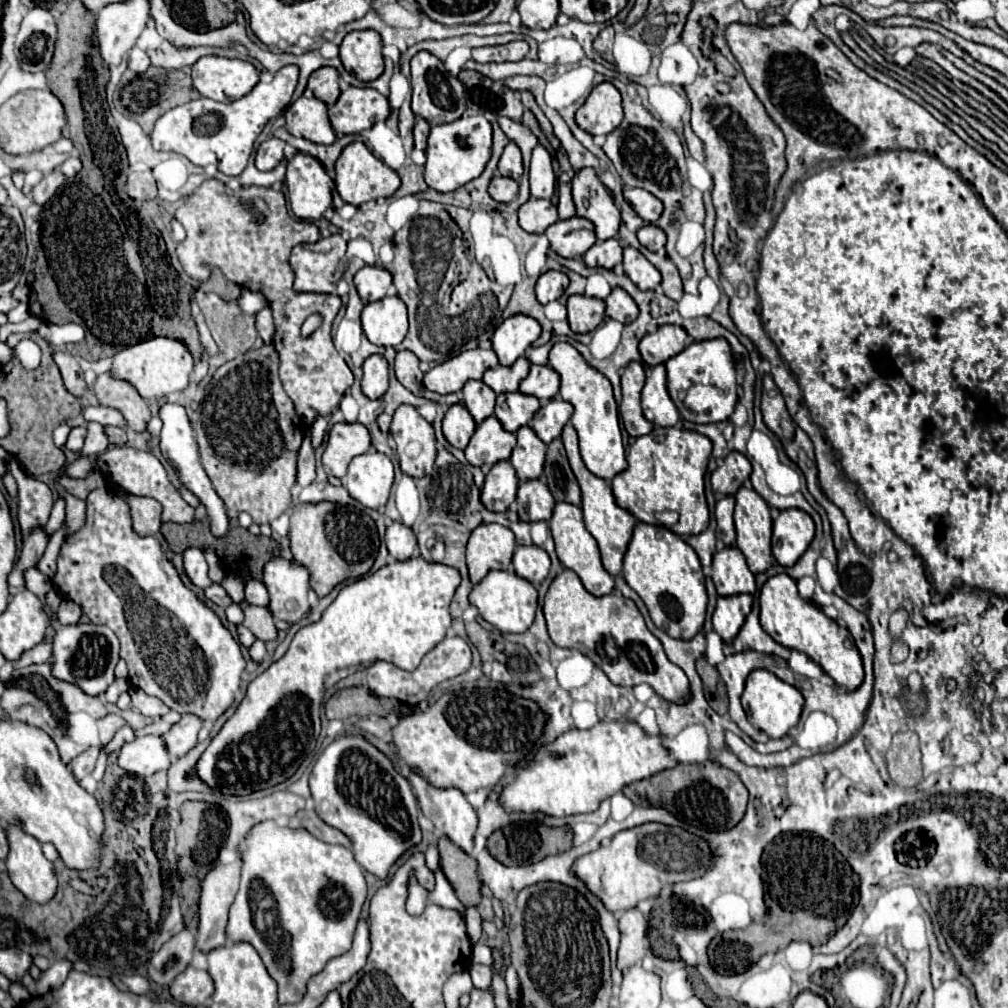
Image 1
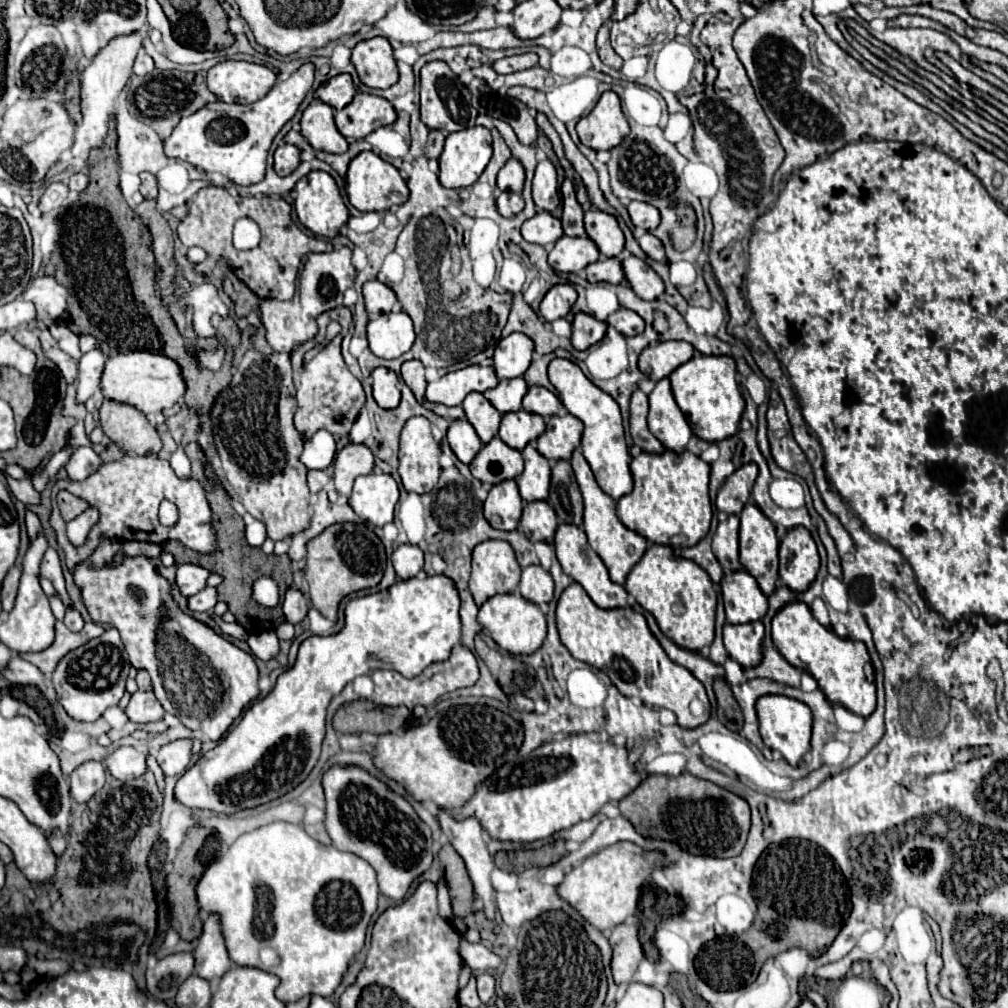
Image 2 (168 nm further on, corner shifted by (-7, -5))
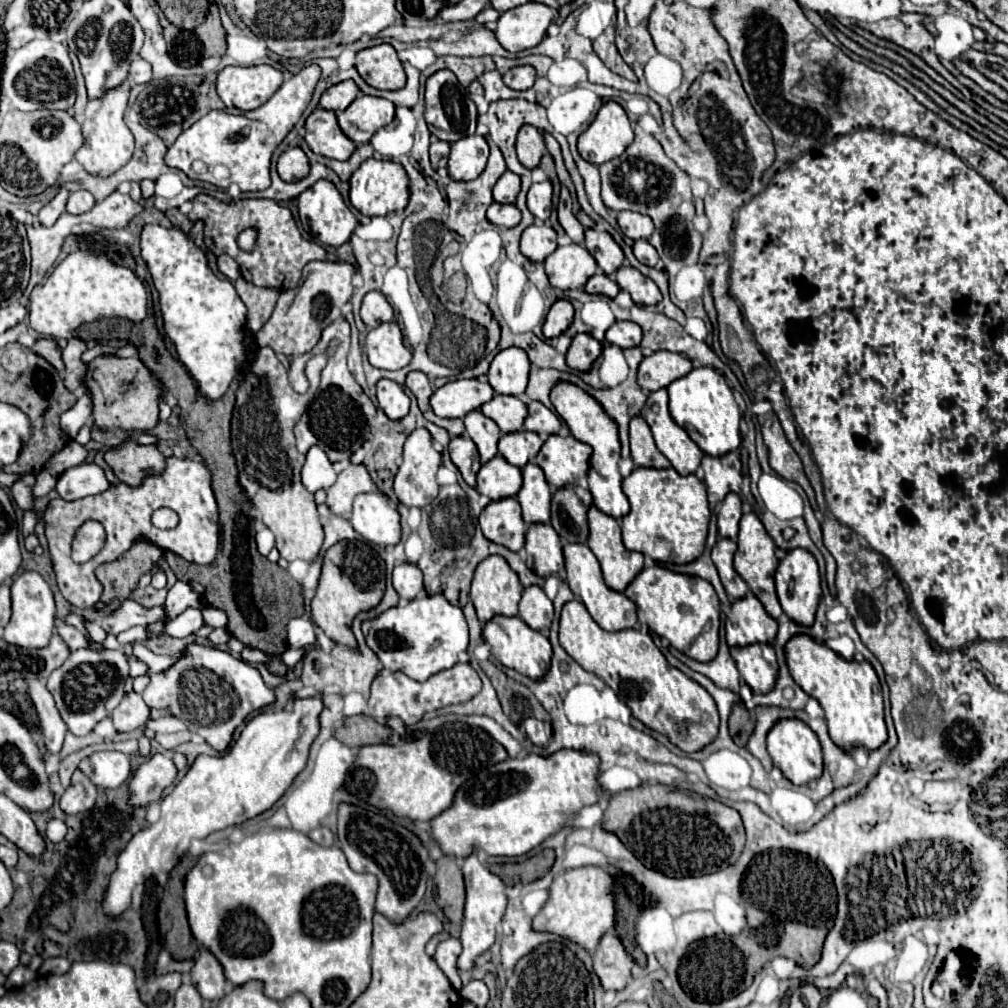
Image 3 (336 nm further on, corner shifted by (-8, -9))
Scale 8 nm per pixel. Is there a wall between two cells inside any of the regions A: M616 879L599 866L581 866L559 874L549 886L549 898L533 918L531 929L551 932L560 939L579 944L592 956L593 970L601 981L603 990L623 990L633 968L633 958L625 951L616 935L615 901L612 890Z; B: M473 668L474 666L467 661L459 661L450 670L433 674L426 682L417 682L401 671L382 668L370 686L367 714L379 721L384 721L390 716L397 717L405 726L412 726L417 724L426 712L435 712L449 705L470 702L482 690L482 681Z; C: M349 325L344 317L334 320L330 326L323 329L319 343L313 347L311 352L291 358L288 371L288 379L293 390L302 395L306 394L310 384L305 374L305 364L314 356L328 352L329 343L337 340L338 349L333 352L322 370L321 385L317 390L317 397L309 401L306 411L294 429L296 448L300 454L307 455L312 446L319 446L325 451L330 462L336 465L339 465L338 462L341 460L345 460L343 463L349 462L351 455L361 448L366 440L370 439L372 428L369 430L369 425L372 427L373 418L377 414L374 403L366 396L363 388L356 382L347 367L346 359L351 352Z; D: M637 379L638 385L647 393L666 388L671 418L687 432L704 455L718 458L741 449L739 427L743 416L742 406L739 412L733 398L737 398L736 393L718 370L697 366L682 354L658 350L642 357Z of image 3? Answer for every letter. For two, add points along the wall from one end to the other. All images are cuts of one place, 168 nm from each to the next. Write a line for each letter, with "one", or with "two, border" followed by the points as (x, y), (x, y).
A: two, border (613, 929), (610, 928), (599, 939), (592, 955)
B: one
C: one
D: two, border (695, 366), (681, 377), (675, 379), (666, 389)

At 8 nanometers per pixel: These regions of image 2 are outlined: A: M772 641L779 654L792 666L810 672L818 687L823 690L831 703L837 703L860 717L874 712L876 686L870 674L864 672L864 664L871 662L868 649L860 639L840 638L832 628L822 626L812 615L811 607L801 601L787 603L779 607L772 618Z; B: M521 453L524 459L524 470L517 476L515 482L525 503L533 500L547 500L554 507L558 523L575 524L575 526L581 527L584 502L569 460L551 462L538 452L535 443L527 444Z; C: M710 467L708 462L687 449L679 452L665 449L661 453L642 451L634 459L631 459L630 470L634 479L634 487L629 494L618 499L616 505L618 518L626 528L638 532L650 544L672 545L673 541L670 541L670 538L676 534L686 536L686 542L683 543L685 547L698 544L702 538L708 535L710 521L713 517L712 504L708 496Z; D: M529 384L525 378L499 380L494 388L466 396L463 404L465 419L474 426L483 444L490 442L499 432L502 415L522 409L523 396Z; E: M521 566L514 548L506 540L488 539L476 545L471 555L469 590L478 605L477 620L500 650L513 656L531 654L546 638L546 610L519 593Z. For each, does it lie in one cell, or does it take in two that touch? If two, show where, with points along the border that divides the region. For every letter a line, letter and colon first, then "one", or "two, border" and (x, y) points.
A: one
B: two, border (552, 462), (550, 465), (547, 499)
C: one
D: two, border (484, 393), (483, 395), (488, 401), (503, 414)
E: two, border (518, 591), (491, 595), (479, 607)

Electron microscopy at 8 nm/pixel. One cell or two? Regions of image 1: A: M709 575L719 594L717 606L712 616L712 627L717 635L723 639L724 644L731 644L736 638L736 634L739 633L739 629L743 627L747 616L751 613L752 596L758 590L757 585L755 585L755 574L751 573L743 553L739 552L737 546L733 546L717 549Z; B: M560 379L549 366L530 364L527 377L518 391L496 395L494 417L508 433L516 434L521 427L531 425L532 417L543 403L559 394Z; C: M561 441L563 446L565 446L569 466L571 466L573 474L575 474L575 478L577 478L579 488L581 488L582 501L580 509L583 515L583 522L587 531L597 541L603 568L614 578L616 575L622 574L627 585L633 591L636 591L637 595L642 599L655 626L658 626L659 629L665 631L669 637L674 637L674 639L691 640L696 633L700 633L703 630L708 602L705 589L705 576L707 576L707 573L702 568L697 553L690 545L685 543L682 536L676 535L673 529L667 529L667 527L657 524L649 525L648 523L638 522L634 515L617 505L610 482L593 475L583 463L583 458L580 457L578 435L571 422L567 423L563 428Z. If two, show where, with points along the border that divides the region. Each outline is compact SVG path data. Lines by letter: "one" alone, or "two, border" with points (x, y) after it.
A: two, border (719, 596), (741, 593), (748, 593), (751, 596)
B: two, border (518, 391), (530, 394), (542, 403)
C: two, border (638, 522), (632, 530), (622, 559), (622, 573)

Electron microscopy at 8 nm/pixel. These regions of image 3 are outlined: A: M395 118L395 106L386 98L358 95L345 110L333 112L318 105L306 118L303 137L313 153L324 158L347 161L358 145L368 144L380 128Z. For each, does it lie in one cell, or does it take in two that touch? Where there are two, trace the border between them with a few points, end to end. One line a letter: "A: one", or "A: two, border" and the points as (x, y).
A: two, border (336, 113), (338, 126), (357, 145)

